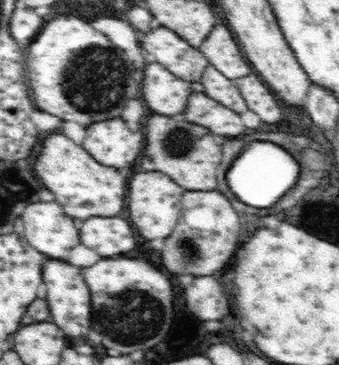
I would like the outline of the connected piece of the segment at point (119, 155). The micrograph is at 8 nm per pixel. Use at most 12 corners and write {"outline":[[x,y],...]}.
{"outline":[[122,119],[78,127],[62,123],[64,135],[86,135],[83,148],[116,170],[134,166],[144,135]]}

